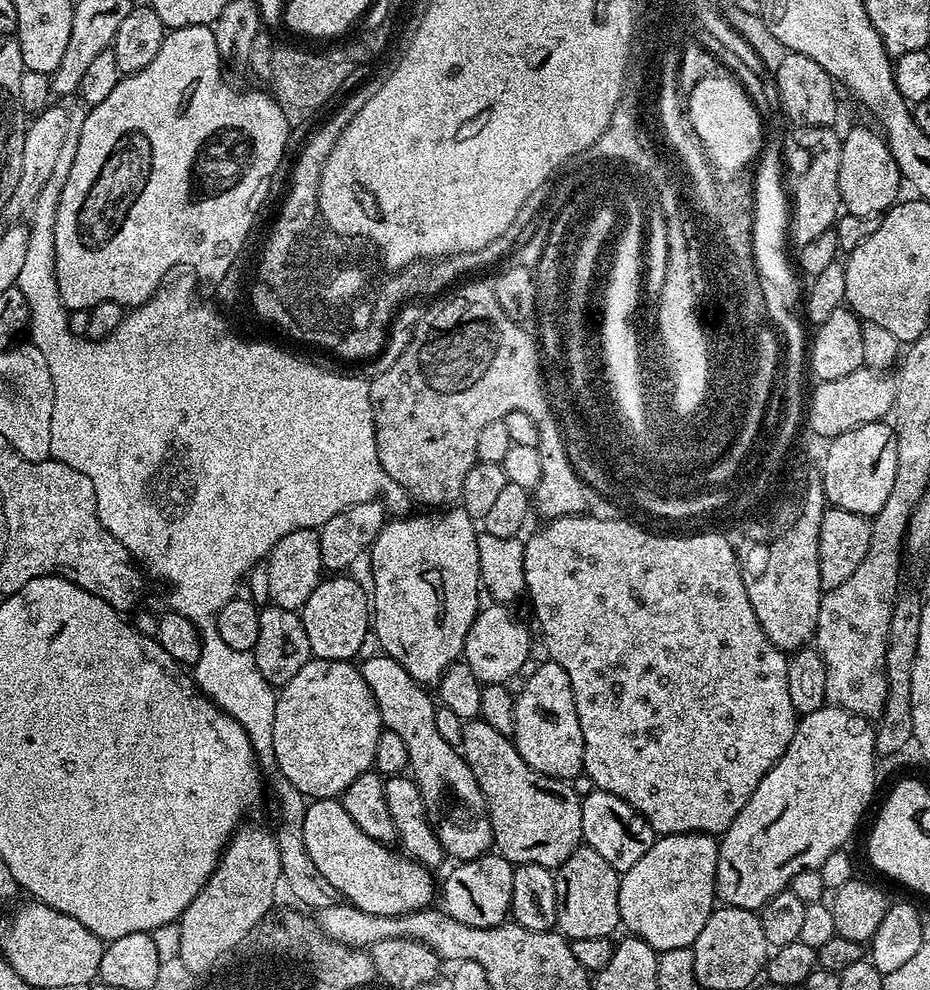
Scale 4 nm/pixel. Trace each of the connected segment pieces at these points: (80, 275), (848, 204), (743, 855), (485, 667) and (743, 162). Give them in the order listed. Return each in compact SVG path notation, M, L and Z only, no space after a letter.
M209 25L174 28L165 35L157 56L150 61L150 66L146 66L146 70L121 75L118 86L114 86L112 93L103 102L88 108L88 116L82 122L82 132L78 134L78 154L74 154L66 186L62 186L54 222L56 281L65 308L90 309L98 302L118 302L125 306L145 304L173 275L171 272L175 268L193 268L202 279L209 280L209 285L212 286L234 268L237 263L235 260L239 258L240 251L252 232L252 203L255 202L260 187L279 170L280 163L284 160L290 125L275 96L267 91L259 92L256 88L235 88L224 77L224 71L226 68L218 54L218 42L214 42L214 34Z
M852 128L843 133L842 162L838 165L838 190L844 212L850 214L874 214L880 216L897 203L901 195L902 177L898 162L888 148L888 141L883 135L871 132L868 128Z
M825 706L813 713L801 715L796 721L794 738L790 738L790 746L782 754L782 758L778 758L778 762L768 771L766 778L762 778L762 782L758 782L758 790L754 790L754 794L750 794L750 802L746 802L746 806L742 806L738 818L734 818L734 822L719 837L720 849L716 867L717 901L730 908L759 910L763 908L766 901L785 891L791 885L794 874L811 868L818 870L822 866L822 862L826 862L826 858L830 858L830 854L841 851L847 845L844 843L855 834L856 827L859 826L860 819L863 818L864 811L867 810L868 803L871 802L872 795L876 792L876 760L878 760L876 733L873 725L865 717L856 716L844 708L835 706Z
M495 602L481 607L477 612L470 630L464 636L464 647L462 649L462 660L474 670L474 674L480 681L481 685L485 684L502 684L511 681L512 676L516 676L520 671L525 671L524 663L528 660L528 632L508 613L509 609L505 605Z
M713 74L702 78L694 90L687 93L686 113L717 173L740 172L759 157L762 145L756 140L756 136L760 136L760 132L756 132L756 124L762 119L761 113L731 76Z

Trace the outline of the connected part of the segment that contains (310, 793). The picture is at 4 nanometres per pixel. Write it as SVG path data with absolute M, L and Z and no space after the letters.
M310 659L306 662L306 666L302 666L302 670L298 670L298 674L294 674L294 678L290 678L288 684L279 689L276 697L276 709L274 710L274 758L276 759L276 767L288 779L290 786L297 788L305 798L330 800L339 797L346 790L346 786L350 786L350 782L354 782L354 778L358 778L358 774L367 772L373 767L374 750L378 746L378 734L381 730L380 711L374 702L374 694L370 694L370 686L366 686L366 682L362 678L359 667L346 660Z

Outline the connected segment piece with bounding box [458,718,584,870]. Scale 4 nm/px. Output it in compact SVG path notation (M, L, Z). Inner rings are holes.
M484 720L463 721L460 732L458 751L463 756L466 766L474 774L478 786L484 795L488 807L488 817L492 827L492 843L495 851L508 859L513 866L517 864L537 864L543 868L553 870L559 868L576 848L581 847L584 835L582 834L582 797L574 792L571 783L561 780L558 776L547 776L534 770L516 749L515 744L505 733L494 730Z

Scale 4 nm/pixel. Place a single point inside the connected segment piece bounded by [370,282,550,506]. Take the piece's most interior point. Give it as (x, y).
(467, 364)

